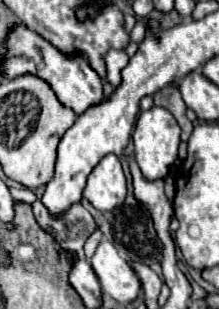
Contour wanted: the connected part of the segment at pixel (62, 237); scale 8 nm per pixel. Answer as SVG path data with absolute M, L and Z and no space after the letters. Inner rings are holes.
M34 201L32 207L34 207L34 217L36 217L38 225L44 231L48 231L58 241L58 245L66 251L80 253L86 239L96 229L92 215L80 203L72 205L64 215L56 217L56 219L48 213L48 209L40 201Z

